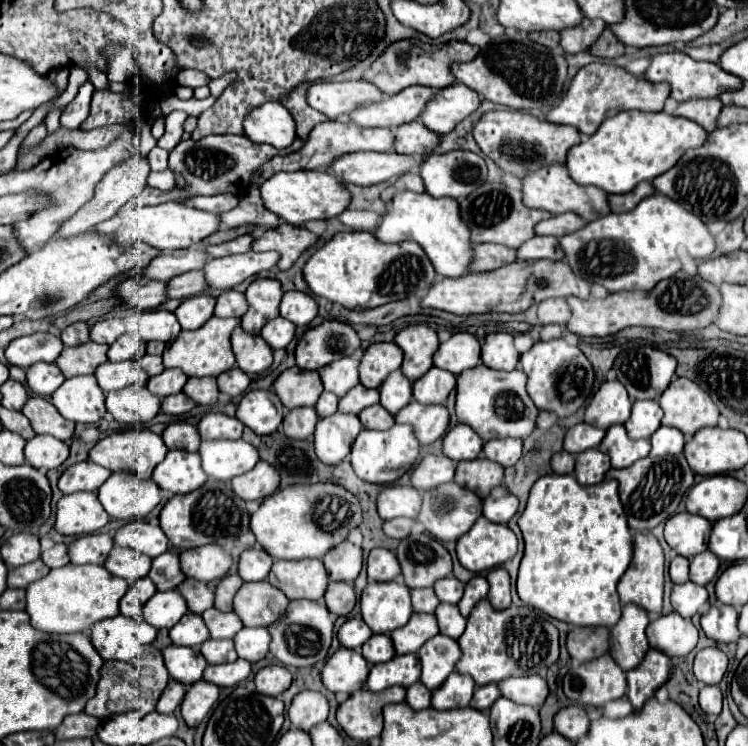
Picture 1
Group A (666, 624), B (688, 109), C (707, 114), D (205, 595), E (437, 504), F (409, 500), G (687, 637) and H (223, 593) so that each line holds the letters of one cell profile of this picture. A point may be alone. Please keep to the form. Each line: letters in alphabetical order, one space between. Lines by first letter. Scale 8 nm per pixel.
A G
B C
D
E
F
H

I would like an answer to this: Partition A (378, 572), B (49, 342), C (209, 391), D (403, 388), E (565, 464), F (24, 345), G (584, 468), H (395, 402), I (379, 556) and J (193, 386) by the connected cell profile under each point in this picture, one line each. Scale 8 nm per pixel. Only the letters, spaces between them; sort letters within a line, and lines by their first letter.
A I
B F
C J
D H
E
G

